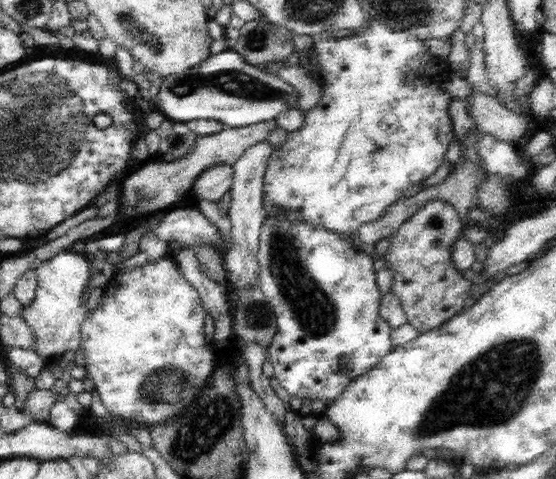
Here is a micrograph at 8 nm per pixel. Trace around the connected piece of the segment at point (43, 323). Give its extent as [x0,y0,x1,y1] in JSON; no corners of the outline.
[19,249,91,366]

